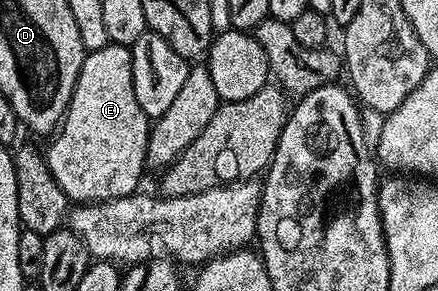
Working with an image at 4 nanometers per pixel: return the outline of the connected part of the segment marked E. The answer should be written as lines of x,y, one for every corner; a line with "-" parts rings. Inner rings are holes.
110,42
105,49
86,52
62,124
50,140
52,143
45,147
49,173
53,173
53,181
61,185
68,200
75,205
104,203
117,197
134,195
140,190
139,178
147,167
148,130
147,115
141,109
141,105
137,105
137,93
133,93
133,61
130,46

